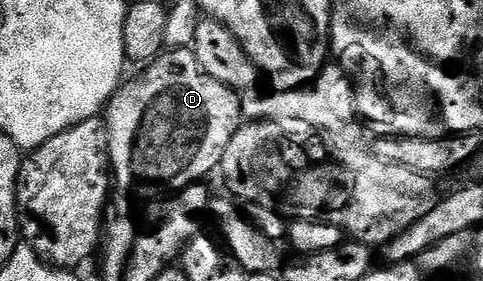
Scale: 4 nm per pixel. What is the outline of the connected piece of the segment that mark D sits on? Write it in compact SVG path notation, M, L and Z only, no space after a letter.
M187 47L164 52L144 69L147 70L140 77L120 84L115 96L107 102L107 160L114 184L125 192L135 197L167 199L218 170L225 147L229 147L229 139L233 139L241 124L240 94L205 72L194 52Z

